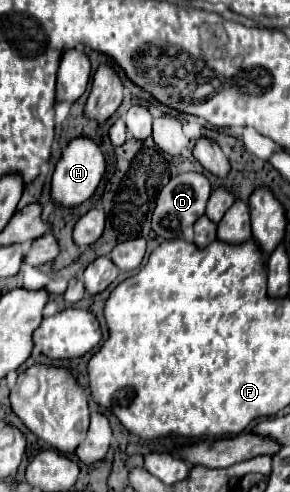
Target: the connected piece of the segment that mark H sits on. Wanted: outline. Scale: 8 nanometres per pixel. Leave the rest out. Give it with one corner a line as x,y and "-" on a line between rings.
77,138
77,140
69,142
69,146
63,150
63,154
55,166
53,178
51,178
51,200
63,208
79,206
81,202
85,202
87,198
93,196
95,188
99,186
99,182
103,178
103,172
105,172
105,158
93,140

